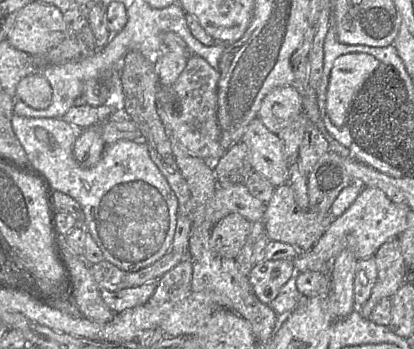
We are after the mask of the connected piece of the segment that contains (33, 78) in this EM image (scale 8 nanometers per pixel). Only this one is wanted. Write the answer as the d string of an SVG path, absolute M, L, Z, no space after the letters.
M31 74L24 77L16 88L16 99L36 110L49 107L52 98L52 88L47 79L41 74Z

